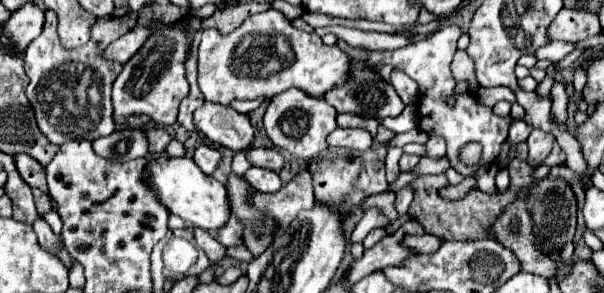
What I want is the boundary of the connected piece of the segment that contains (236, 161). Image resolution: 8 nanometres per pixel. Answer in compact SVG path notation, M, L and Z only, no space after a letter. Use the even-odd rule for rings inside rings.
M245 151L235 153L235 157L233 157L233 173L237 173L237 175L243 177L243 173L245 173L249 167L251 167L251 163L245 159Z

